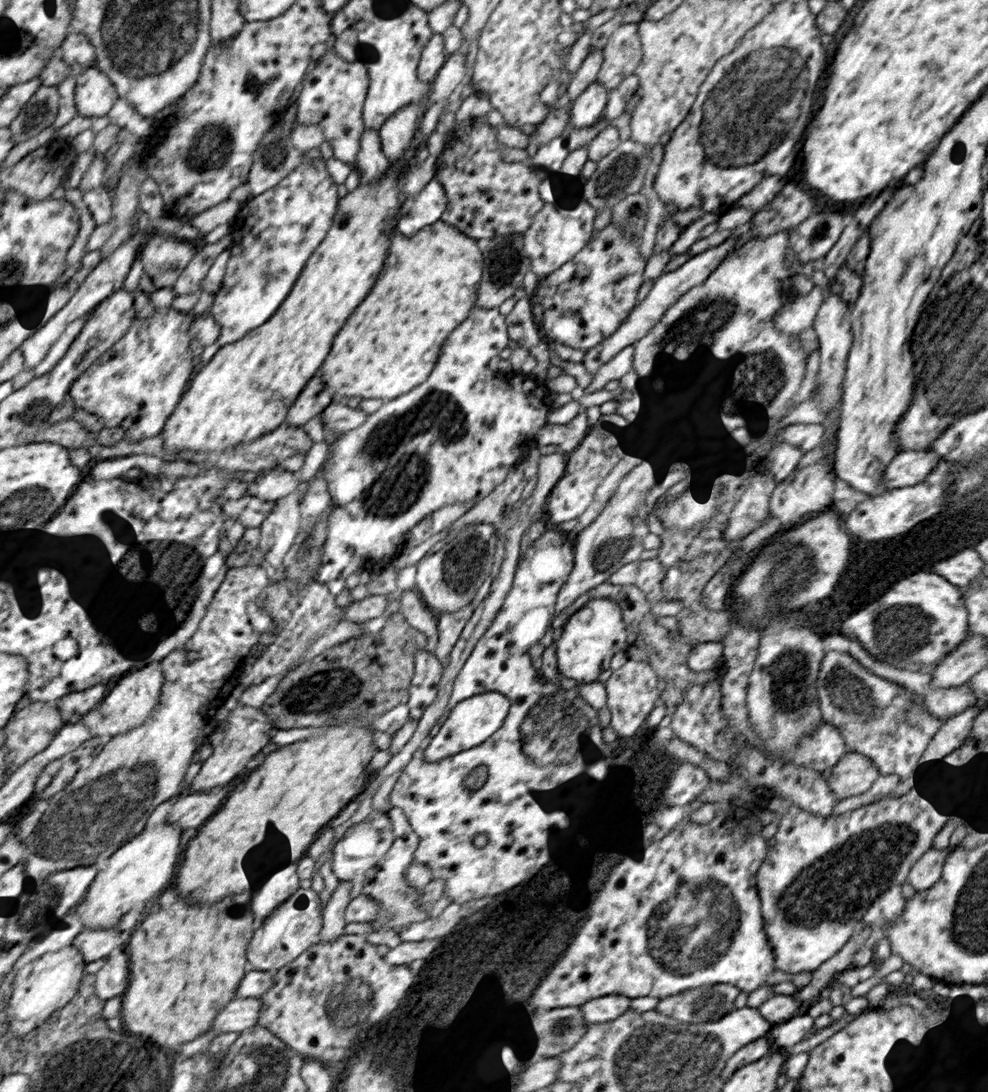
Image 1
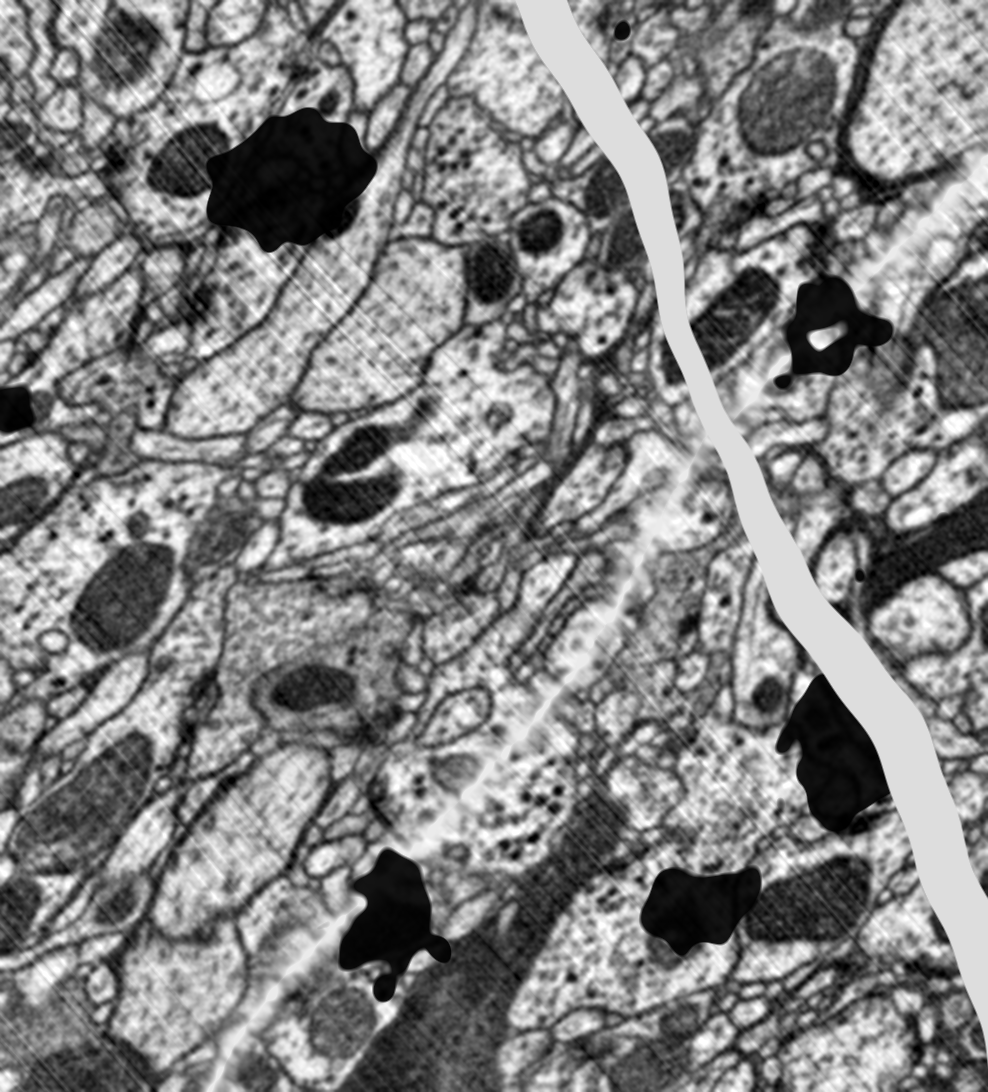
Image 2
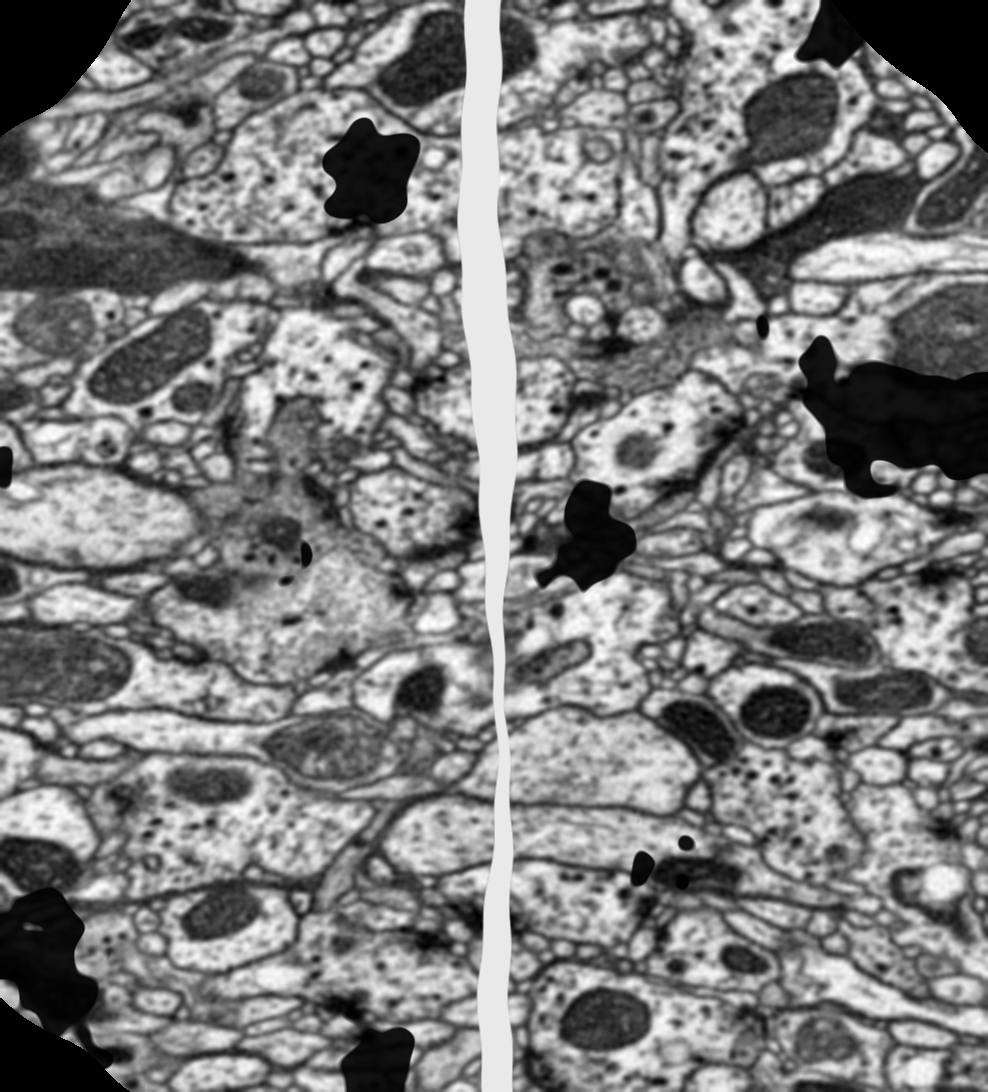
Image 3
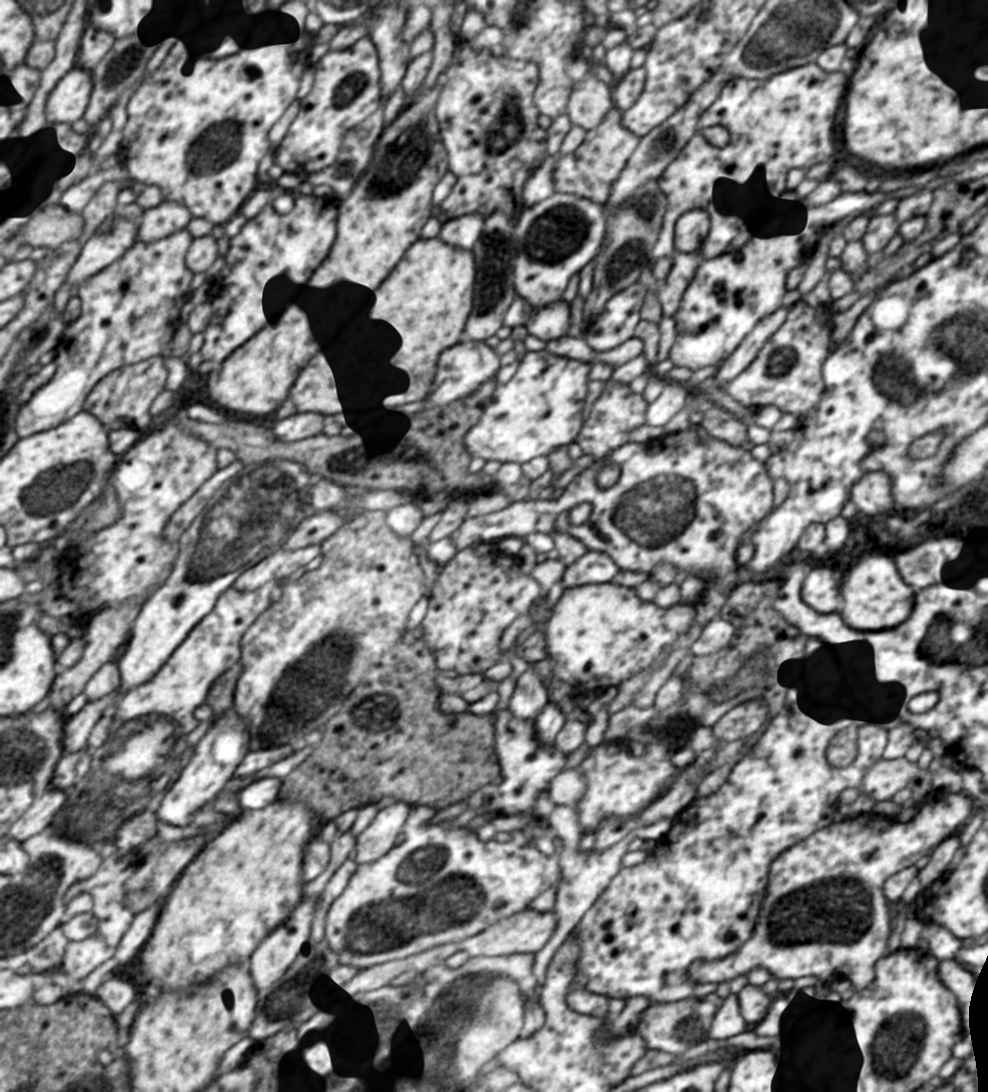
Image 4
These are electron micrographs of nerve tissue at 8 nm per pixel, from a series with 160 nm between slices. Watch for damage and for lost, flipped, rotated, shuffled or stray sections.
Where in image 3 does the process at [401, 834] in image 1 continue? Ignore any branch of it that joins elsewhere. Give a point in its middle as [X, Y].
[175, 368]

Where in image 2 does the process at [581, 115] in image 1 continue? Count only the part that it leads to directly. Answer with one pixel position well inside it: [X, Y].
[628, 82]

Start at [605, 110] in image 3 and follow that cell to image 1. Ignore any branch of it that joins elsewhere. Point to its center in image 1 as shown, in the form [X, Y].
[852, 774]

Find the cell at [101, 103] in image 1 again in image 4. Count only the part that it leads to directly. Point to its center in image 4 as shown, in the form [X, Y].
[67, 102]

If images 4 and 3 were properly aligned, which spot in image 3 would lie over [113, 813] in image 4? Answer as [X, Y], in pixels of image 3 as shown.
[28, 649]

